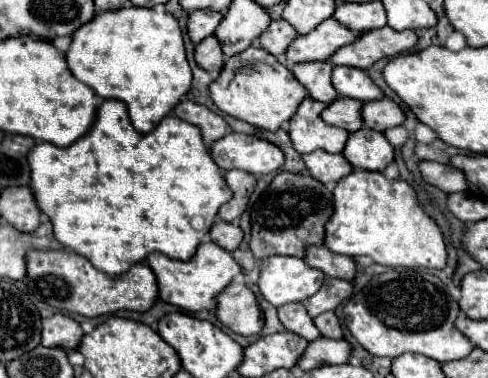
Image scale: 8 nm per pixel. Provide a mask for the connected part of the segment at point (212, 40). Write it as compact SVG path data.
M215 35L203 39L195 47L195 61L209 73L223 69L223 51L221 51L221 43Z

